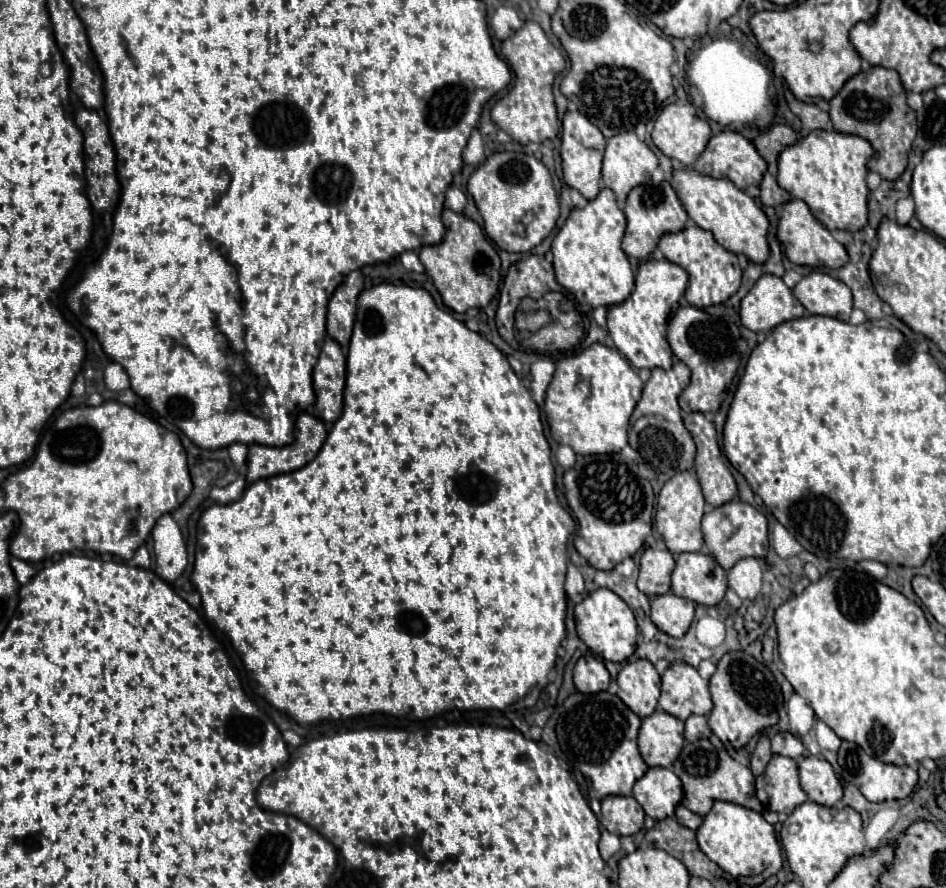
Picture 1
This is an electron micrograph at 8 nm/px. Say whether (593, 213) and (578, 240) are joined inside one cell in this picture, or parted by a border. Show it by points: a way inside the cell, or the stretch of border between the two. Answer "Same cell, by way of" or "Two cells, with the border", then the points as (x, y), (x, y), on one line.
Same cell, by way of (588, 227)

